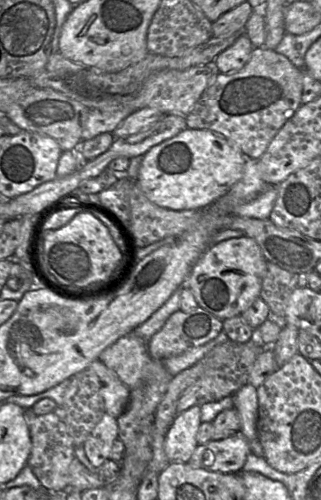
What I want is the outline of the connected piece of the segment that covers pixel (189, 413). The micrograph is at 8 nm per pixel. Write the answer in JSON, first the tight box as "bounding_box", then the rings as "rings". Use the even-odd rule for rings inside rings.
{"bounding_box":[164,405,201,462],"rings":[[[194,405],[176,415],[164,441],[164,451],[170,462],[189,461],[198,446],[197,433],[201,423],[199,405]]]}

